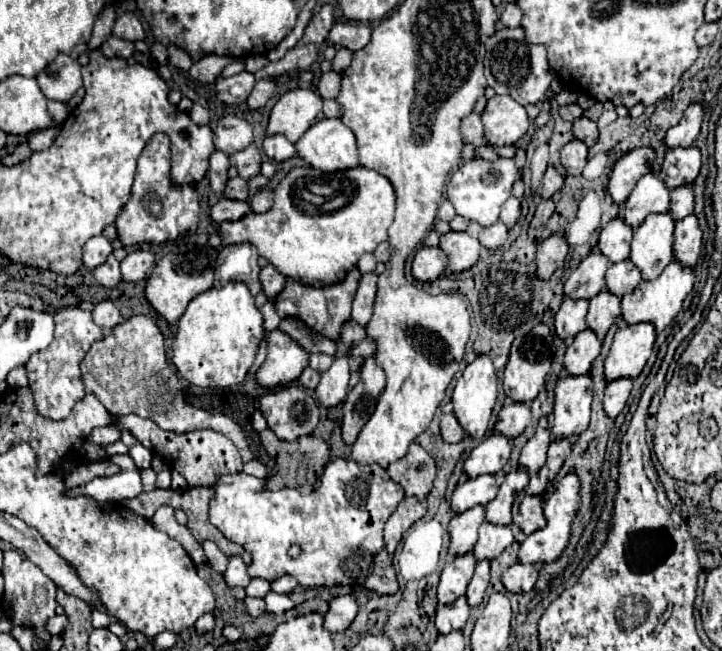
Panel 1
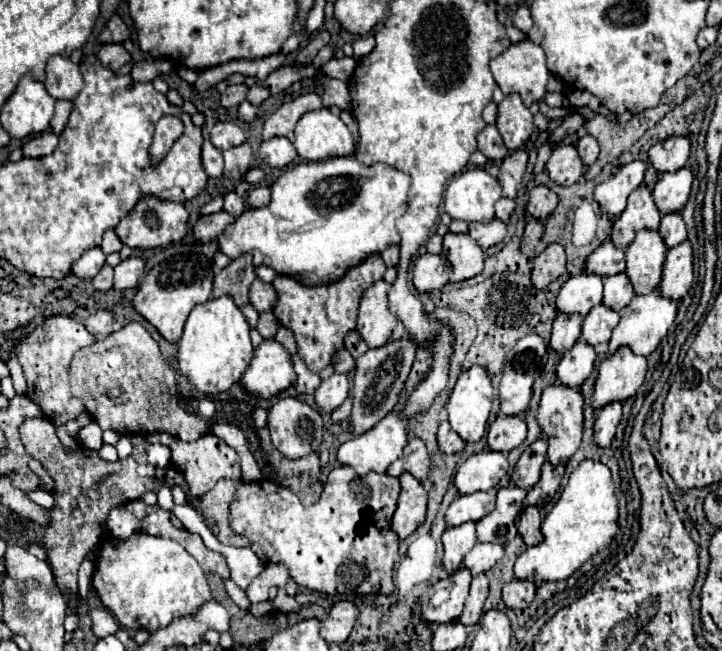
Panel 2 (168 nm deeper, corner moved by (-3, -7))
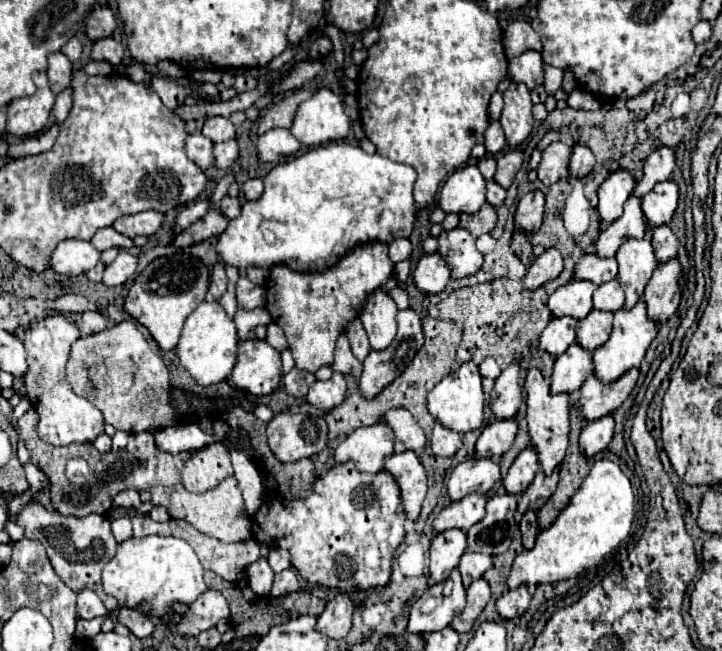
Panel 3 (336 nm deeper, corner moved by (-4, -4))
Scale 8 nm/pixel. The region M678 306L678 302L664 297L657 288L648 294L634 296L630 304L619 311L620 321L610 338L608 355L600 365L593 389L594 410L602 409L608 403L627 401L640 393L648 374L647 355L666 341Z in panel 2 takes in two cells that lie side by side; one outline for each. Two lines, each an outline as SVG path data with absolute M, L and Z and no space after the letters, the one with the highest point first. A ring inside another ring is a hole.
M658 288L648 294L634 296L630 304L619 311L620 321L610 338L608 354L613 354L620 347L627 346L636 355L644 357L650 355L659 344L666 341L668 330L676 319L678 306L678 302L664 297Z
M629 347L608 354L600 365L593 389L594 410L635 397L642 390L647 374L647 357L636 355Z

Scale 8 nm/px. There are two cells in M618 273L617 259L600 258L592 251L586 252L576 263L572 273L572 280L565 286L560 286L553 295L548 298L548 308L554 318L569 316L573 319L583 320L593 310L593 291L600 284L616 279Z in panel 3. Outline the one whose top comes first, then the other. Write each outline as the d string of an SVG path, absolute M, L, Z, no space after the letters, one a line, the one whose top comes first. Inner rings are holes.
M592 251L586 252L576 263L572 278L588 280L596 286L616 279L618 273L617 259L600 258Z
M572 278L548 298L548 308L554 318L569 316L583 320L593 310L593 291L597 286L588 280Z

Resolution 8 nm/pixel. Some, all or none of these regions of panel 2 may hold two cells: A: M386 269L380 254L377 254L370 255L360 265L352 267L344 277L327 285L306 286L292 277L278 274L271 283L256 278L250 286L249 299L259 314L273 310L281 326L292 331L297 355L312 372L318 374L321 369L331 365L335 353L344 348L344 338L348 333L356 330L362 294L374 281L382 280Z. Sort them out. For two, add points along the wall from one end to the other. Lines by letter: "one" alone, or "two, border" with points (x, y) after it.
A: two, border (271, 282), (276, 293), (276, 302), (273, 309)

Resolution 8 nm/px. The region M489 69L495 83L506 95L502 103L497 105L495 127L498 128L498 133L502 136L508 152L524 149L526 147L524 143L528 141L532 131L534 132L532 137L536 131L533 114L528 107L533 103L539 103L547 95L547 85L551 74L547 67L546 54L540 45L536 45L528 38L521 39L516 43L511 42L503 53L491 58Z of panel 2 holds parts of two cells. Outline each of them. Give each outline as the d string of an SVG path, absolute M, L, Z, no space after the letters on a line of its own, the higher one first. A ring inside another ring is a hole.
M528 38L521 39L516 43L511 42L503 53L491 58L489 69L502 93L504 95L517 93L526 108L533 103L539 103L547 95L547 85L551 74L547 67L546 54L540 45L536 45Z
M517 93L506 95L502 103L497 105L495 127L508 152L524 149L524 143L528 141L532 131L532 137L536 131L533 114L523 105L522 98Z

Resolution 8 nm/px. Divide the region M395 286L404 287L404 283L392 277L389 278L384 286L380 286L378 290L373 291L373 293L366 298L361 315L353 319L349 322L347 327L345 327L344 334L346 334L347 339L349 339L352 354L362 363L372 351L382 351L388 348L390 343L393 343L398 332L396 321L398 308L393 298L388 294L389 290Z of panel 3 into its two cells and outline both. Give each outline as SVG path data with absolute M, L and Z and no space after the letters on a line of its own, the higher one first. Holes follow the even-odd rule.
M395 277L389 278L384 286L366 298L365 305L358 316L370 342L372 351L382 351L388 348L398 332L396 314L398 311L395 301L388 292L395 286L404 287Z
M357 317L349 322L347 327L345 327L344 334L349 339L352 354L363 363L372 350L366 333L366 327L362 326L361 319Z

